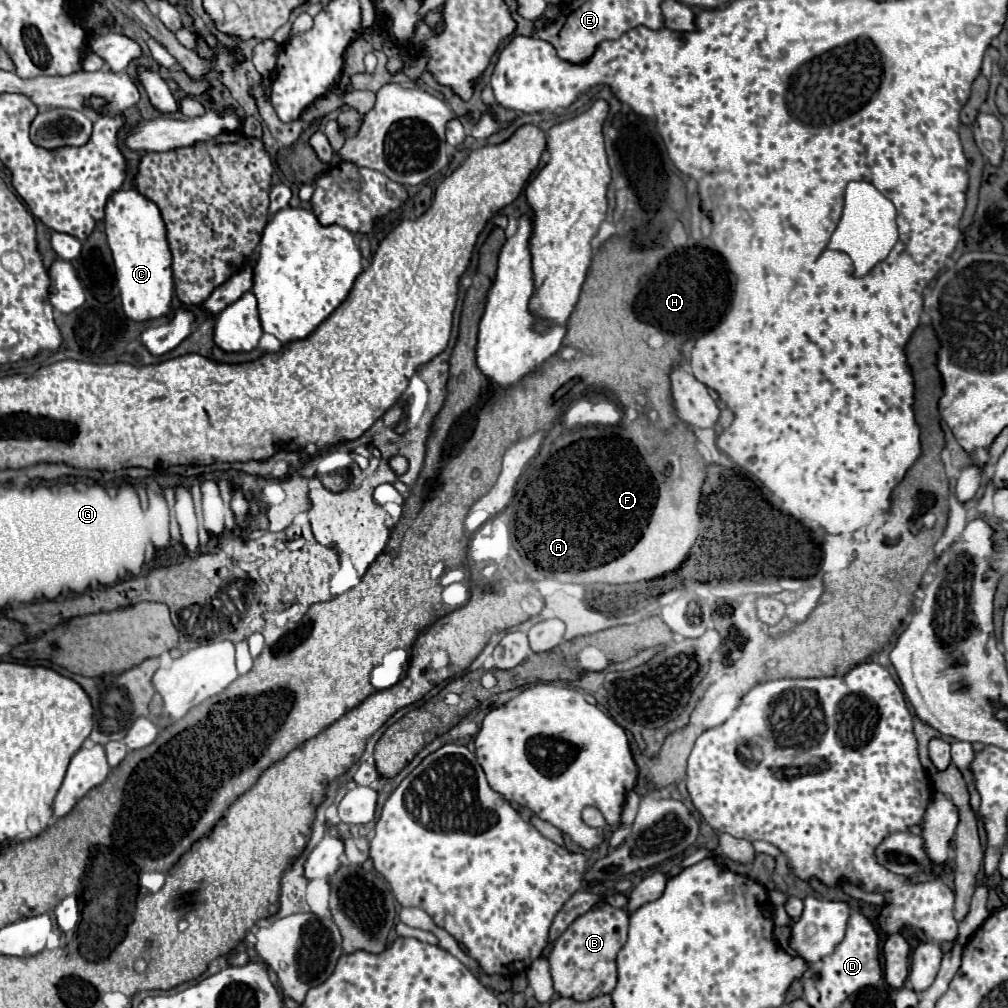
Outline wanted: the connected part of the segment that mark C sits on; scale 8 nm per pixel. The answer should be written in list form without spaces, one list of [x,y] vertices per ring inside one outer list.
[[[136,189],[116,191],[106,205],[104,217],[108,245],[114,257],[116,283],[122,297],[122,309],[132,321],[160,319],[170,313],[172,305],[172,257],[166,241],[166,229],[158,207],[144,199]]]

